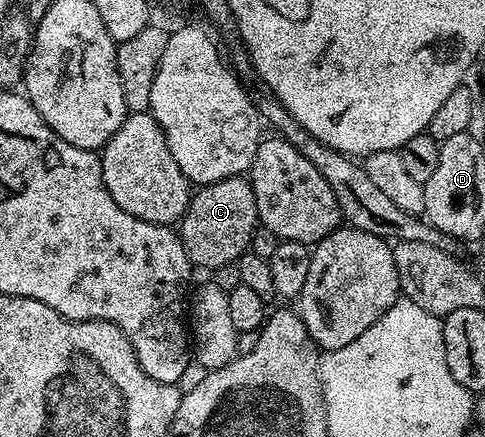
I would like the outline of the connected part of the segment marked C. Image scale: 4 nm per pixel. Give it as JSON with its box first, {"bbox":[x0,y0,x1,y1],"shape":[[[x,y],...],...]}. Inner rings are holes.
{"bbox":[177,178,260,268],"shape":[[[246,178],[222,179],[216,183],[204,183],[192,194],[187,211],[177,224],[177,234],[183,243],[185,253],[189,257],[192,268],[224,267],[230,263],[238,264],[246,251],[250,248],[256,228],[260,226],[259,214],[257,213],[257,201]]]}

